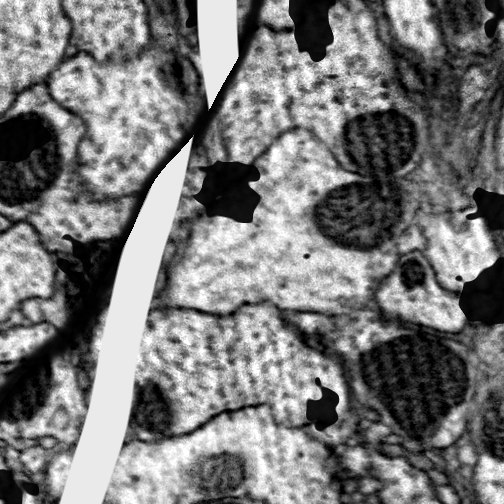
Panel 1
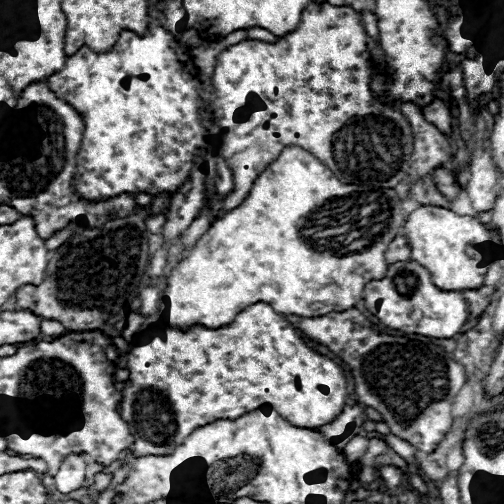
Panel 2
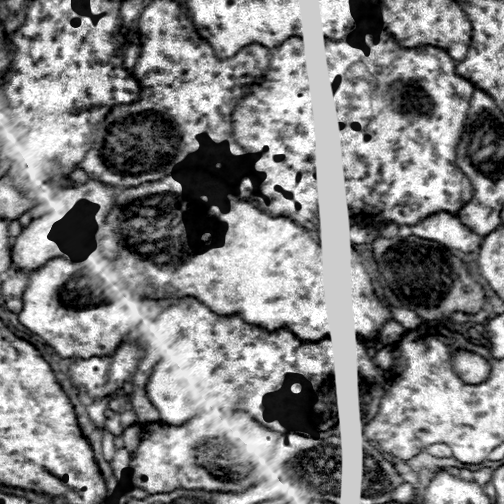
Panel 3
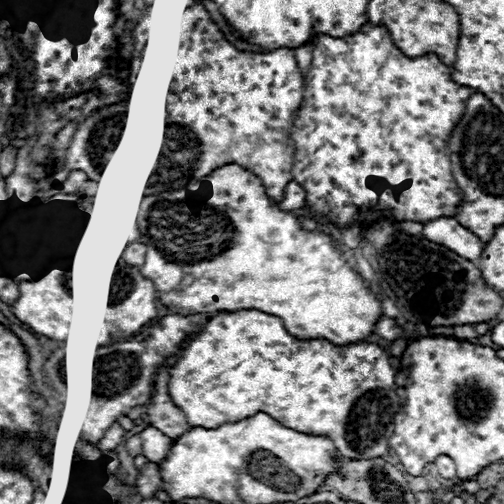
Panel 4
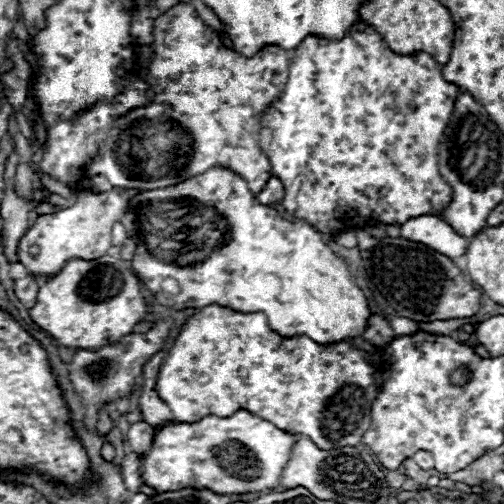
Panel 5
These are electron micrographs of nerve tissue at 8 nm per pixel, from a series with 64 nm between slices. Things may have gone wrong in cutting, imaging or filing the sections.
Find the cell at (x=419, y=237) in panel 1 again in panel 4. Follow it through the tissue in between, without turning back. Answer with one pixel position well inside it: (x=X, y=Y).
(x=135, y=254)

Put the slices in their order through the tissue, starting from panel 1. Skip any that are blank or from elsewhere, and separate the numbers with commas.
1, 2, 4, 5, 3

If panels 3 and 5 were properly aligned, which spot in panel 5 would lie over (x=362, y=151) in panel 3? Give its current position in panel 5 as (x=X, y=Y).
(x=353, y=157)

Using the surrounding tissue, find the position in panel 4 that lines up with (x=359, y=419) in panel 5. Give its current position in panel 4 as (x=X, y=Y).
(x=381, y=424)

